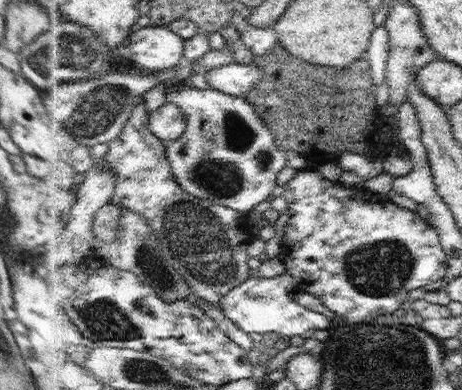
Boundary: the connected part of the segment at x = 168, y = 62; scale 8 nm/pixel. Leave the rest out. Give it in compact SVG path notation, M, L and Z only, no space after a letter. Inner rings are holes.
M137 27L129 38L135 68L161 72L180 67L186 59L186 40L170 27Z

